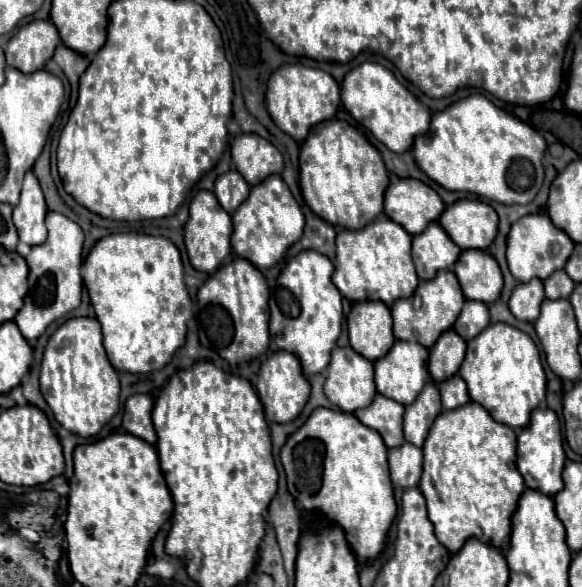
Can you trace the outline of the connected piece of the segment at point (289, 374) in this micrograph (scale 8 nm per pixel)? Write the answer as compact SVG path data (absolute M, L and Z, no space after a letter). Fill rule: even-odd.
M282 350L272 354L260 368L258 372L258 396L260 396L260 402L264 404L264 412L266 412L266 418L272 420L272 422L290 422L294 420L304 404L308 402L308 396L310 396L310 384L308 380L304 378L304 374L300 374L300 362L294 354L284 354Z

